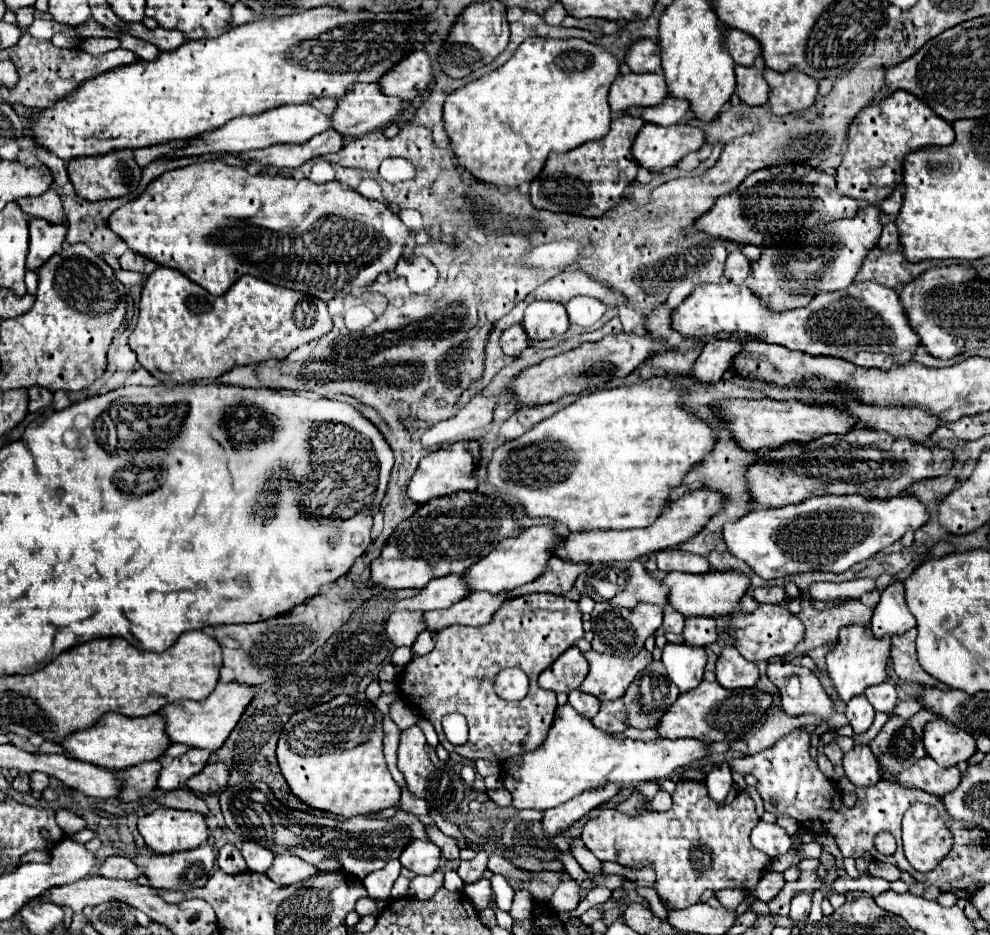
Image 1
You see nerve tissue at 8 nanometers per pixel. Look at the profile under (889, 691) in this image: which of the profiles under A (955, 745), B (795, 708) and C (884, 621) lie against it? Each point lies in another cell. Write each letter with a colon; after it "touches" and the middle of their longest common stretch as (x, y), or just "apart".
A: apart
B: apart
C: apart

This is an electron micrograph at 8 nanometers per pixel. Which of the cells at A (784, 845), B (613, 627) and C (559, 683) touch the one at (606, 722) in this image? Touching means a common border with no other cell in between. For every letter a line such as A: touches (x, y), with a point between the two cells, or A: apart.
A: apart
B: apart
C: apart

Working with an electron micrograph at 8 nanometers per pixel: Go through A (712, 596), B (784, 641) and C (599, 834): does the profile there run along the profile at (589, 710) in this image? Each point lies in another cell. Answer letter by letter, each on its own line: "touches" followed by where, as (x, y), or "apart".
A: apart
B: apart
C: apart

